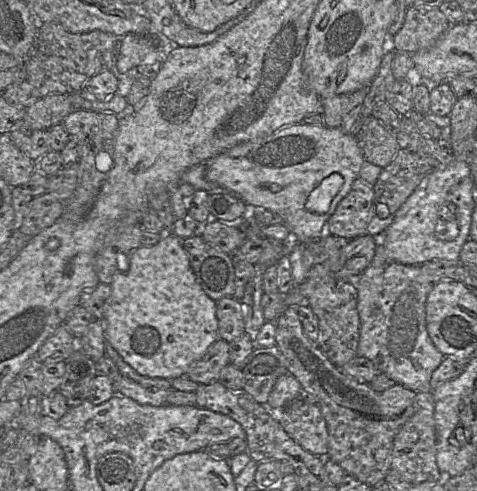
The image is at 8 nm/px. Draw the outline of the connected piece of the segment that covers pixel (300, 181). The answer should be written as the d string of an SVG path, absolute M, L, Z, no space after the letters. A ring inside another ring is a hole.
M303 122L284 127L264 138L238 144L226 150L206 164L206 178L209 182L239 197L245 204L260 207L279 214L284 225L299 243L316 242L325 234L325 224L335 212L339 202L348 194L365 161L357 138L347 132L326 126L313 126ZM331 174L342 177L341 186L332 199L329 210L324 214L309 212L305 208L311 191Z

